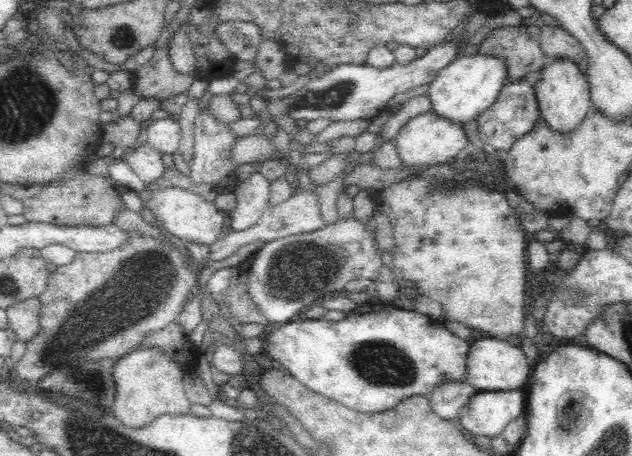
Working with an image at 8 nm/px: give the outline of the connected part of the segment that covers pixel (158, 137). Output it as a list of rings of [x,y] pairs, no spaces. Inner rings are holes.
[[[156,119],[146,127],[144,141],[148,141],[160,153],[174,153],[178,151],[186,127],[178,123],[178,119]]]

